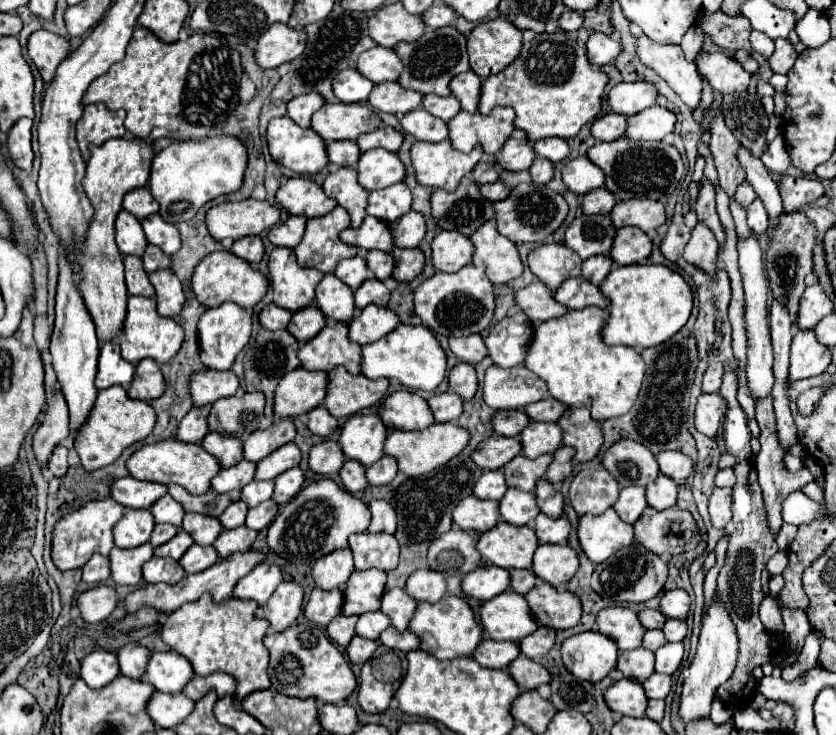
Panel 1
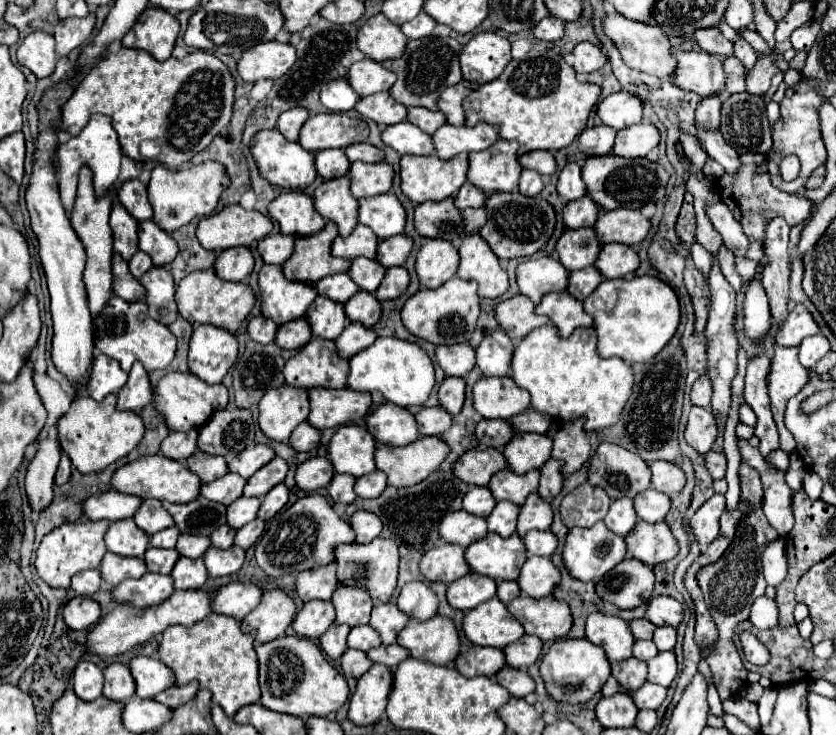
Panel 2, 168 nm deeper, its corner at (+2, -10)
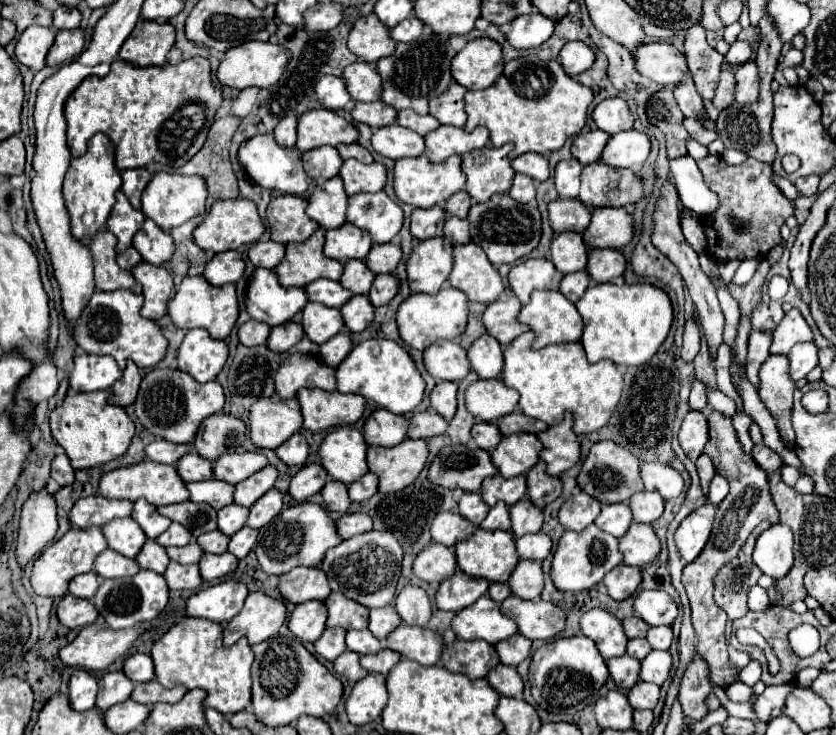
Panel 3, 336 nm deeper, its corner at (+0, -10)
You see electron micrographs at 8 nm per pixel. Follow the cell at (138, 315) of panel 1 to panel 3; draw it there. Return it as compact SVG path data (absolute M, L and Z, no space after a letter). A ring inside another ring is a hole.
M118 289L112 293L94 291L72 331L76 345L82 347L86 353L112 355L120 369L126 367L126 359L132 359L140 369L156 367L166 355L168 341L154 321L140 315L140 307L142 295L130 289Z

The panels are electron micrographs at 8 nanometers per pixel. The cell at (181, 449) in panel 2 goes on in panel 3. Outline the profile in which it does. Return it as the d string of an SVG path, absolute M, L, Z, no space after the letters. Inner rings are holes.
M156 439L150 445L146 445L144 453L148 459L152 459L156 463L174 465L188 451L194 451L194 447L192 445L174 445L174 443L168 443L164 439Z

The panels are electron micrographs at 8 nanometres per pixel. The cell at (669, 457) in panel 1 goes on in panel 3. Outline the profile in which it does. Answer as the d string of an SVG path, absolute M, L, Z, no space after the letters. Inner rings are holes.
M644 463L640 467L640 477L646 491L658 491L664 499L678 497L684 487L680 473L664 463Z

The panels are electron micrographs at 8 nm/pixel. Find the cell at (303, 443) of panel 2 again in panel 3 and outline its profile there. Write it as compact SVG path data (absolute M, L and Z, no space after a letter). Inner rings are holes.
M294 433L288 441L284 441L280 447L276 447L274 453L288 467L304 465L306 463L306 457L308 457L308 445L306 445L306 439L302 435Z

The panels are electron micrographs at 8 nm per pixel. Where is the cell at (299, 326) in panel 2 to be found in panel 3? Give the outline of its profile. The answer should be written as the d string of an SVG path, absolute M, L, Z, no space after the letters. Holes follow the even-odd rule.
M290 321L290 323L284 323L284 325L280 325L280 327L274 327L274 329L270 331L270 337L268 337L266 345L268 345L270 351L284 353L284 351L288 351L290 347L294 347L302 337L304 337L304 331L302 331L300 323Z

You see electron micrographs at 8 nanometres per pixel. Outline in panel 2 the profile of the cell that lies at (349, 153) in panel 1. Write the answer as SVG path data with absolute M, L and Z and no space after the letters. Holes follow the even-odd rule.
M342 149L318 151L316 153L316 169L318 169L318 175L322 175L324 179L344 177L350 171L350 161L346 159L346 153Z

